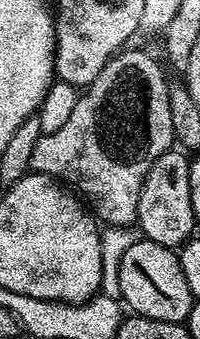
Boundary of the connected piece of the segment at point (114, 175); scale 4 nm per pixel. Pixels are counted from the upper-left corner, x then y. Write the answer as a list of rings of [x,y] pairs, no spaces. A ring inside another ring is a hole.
[[[132,47],[114,53],[99,76],[79,95],[76,110],[72,110],[68,122],[64,122],[60,130],[42,133],[30,159],[30,172],[52,176],[59,182],[65,181],[89,201],[93,215],[103,225],[115,228],[125,228],[137,221],[140,186],[144,186],[144,178],[148,170],[152,170],[152,162],[156,162],[160,154],[171,151],[175,143],[170,109],[171,85],[166,84],[163,65],[158,65],[148,53]]]

